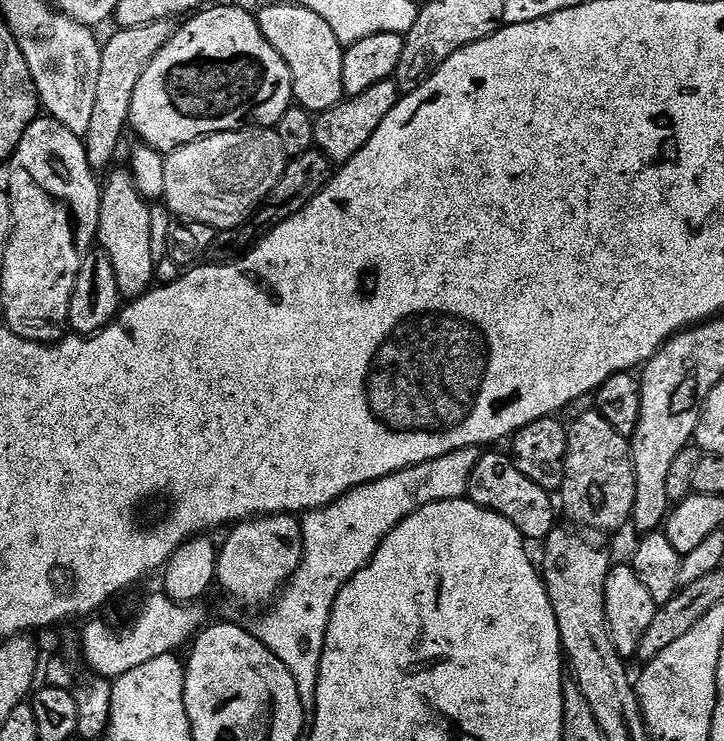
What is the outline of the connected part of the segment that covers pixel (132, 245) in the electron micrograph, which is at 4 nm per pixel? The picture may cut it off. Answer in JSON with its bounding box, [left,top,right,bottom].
[99,167,156,302]

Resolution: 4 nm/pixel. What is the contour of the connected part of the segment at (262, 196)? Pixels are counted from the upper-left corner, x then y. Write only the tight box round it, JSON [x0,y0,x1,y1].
[163,128,289,230]

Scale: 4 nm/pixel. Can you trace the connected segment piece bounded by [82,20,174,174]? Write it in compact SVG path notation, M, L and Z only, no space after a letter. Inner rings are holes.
M159 20L146 26L120 28L108 41L103 41L100 50L102 66L98 66L98 91L94 101L94 115L90 118L90 130L82 137L86 158L93 172L107 173L117 163L116 155L120 152L124 131L127 133L130 128L130 106L134 102L134 90L146 66L150 66L150 62L159 54L162 46L170 42L173 31L173 25L169 21Z

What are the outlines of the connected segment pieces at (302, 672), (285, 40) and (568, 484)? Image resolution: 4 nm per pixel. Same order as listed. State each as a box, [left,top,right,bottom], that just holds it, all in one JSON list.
[[254,448,481,718],[256,2,345,114],[558,410,634,532]]

